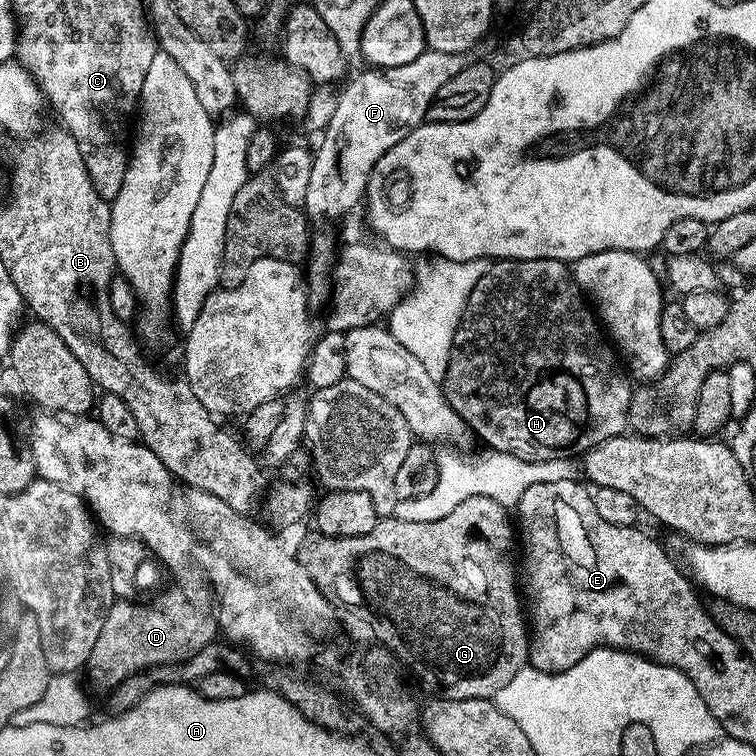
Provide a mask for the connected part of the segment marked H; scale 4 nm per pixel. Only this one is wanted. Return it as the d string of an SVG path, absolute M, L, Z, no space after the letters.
M496 260L489 267L488 273L478 282L478 286L470 290L466 310L454 334L450 362L446 366L446 374L442 377L442 387L444 397L448 399L452 409L464 419L465 424L475 435L477 432L488 443L485 445L491 451L514 454L523 460L559 462L559 460L566 459L567 456L583 457L584 453L594 446L615 436L625 435L634 384L626 375L625 369L618 363L617 353L613 345L606 339L597 313L592 308L588 309L586 301L589 304L573 276L573 269L563 260Z

